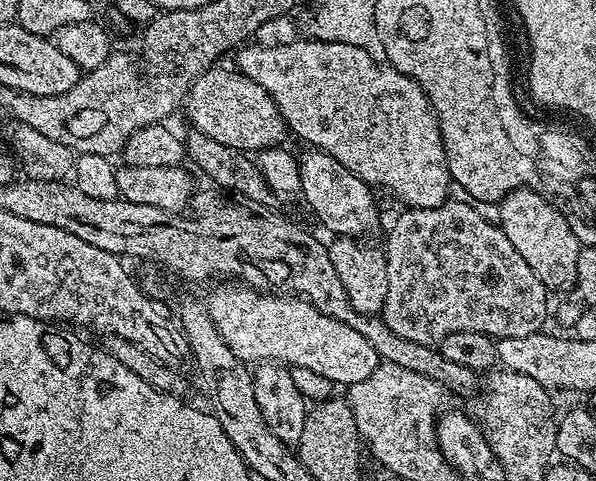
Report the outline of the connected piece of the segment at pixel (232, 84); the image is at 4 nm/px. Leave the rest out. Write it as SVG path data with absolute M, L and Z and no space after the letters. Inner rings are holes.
M213 68L192 82L186 95L188 118L195 129L220 144L245 152L261 152L284 142L284 117L271 96L254 80L235 69Z

